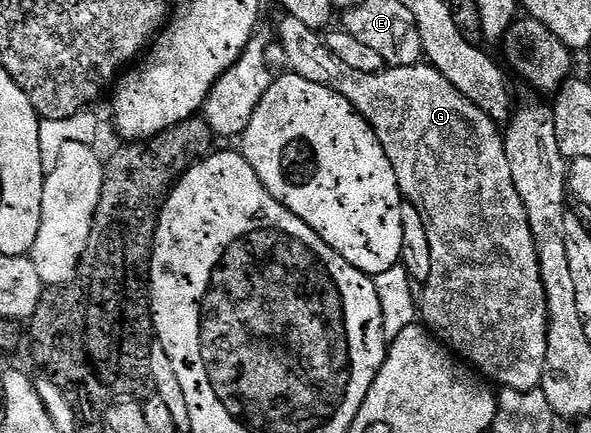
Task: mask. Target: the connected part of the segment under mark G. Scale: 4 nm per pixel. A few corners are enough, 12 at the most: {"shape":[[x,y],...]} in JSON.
{"shape":[[430,63],[286,68],[375,129],[420,212],[421,321],[488,382],[543,383],[547,300],[503,133]]}

